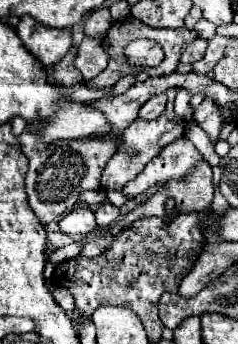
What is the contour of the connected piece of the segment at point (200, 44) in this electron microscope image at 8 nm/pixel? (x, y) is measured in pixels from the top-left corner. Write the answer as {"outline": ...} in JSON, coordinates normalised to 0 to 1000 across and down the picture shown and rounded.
{"outline":[[[824,113],[824,119],[807,119],[782,142],[773,142],[773,154],[765,154],[765,183],[815,183],[815,177],[840,177],[849,166],[857,166],[857,148],[866,148],[866,137],[874,137],[874,119],[866,113]]]}

